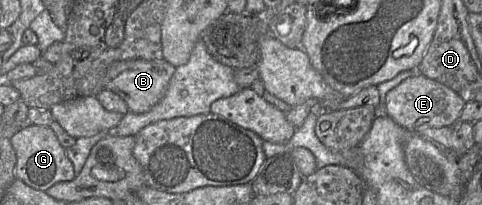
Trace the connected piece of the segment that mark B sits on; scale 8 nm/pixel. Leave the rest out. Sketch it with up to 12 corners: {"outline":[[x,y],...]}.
{"outline":[[164,59],[115,61],[104,87],[130,112],[164,96],[175,66]]}

